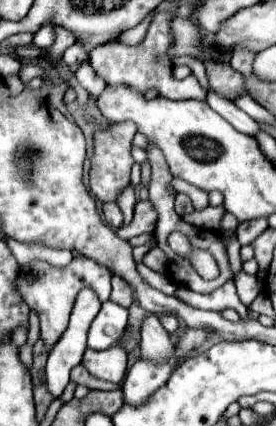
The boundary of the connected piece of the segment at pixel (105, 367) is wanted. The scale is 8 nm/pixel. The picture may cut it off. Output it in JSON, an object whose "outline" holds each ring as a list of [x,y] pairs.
{"outline":[[[119,344],[107,350],[87,348],[81,364],[87,368],[91,376],[119,384],[127,372],[127,350]]]}

